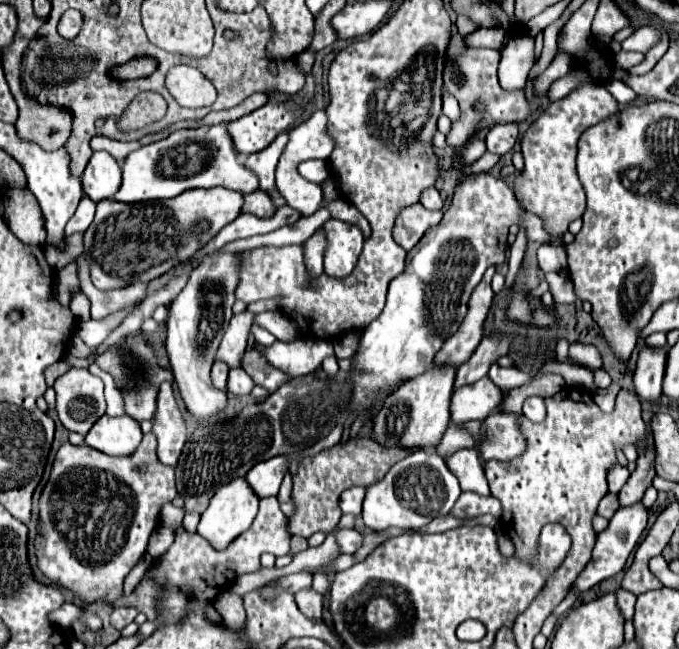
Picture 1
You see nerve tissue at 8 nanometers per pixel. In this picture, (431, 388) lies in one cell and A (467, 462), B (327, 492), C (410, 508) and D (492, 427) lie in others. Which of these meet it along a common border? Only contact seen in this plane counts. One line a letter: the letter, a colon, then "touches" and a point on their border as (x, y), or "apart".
A: apart
B: touches (394, 446)
C: touches (427, 449)
D: apart

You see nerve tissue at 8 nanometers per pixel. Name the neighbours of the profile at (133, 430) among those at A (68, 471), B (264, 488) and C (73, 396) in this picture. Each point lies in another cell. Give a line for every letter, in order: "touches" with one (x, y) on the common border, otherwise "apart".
A: touches (111, 454)
B: apart
C: touches (93, 424)

